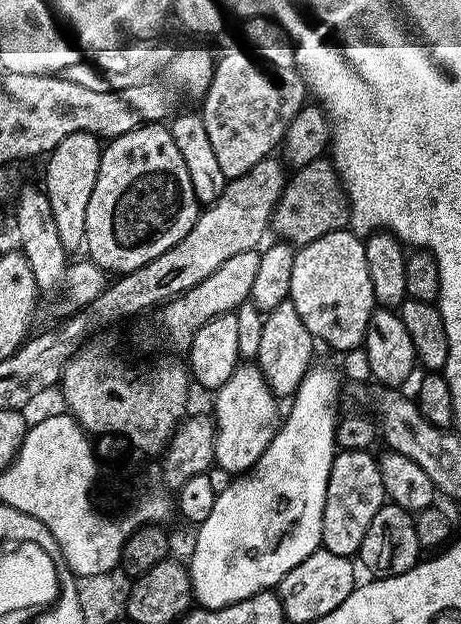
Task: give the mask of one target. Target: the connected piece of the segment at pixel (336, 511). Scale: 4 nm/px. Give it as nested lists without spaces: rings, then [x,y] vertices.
[[[366,450],[339,451],[330,467],[328,494],[324,498],[321,547],[332,554],[357,557],[364,534],[368,534],[368,526],[372,526],[372,518],[376,518],[383,504],[387,503],[378,461],[370,454]]]

